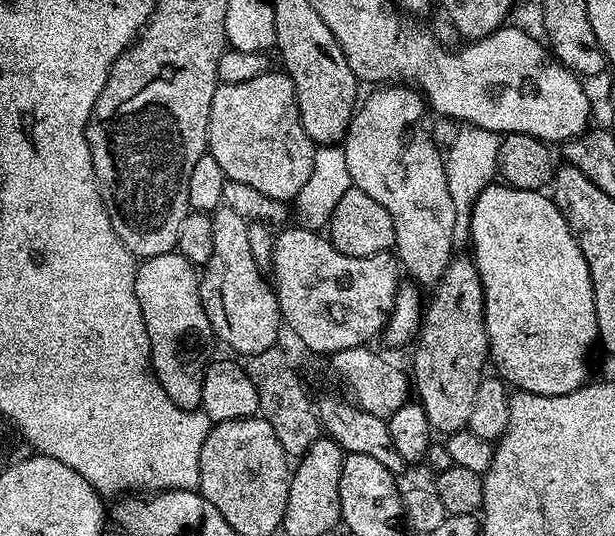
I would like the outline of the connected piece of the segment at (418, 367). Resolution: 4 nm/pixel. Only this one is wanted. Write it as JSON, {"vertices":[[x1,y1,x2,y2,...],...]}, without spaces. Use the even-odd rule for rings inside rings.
{"vertices":[[456,255,447,263,443,277,434,285,435,297,429,300,423,313,423,322,417,337,415,348,415,376,413,372,413,392,417,403,425,410,432,429,436,433,450,434,464,431,473,410,473,397,477,395,477,386,483,380,489,364,487,346,487,327,483,317,483,283,470,255]]}

